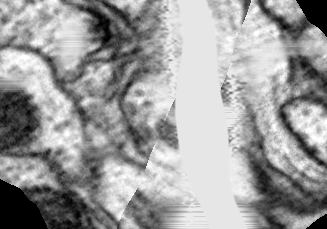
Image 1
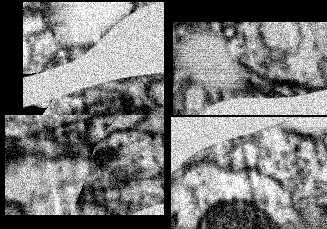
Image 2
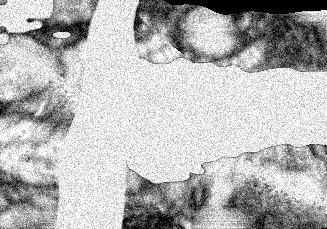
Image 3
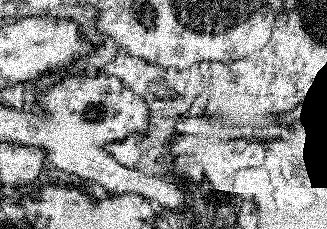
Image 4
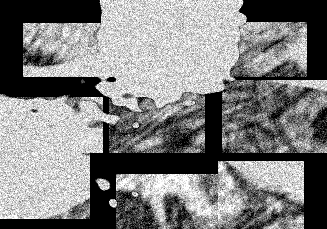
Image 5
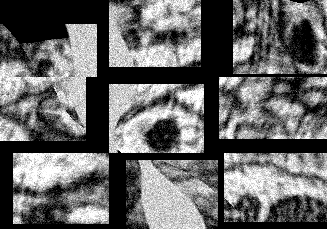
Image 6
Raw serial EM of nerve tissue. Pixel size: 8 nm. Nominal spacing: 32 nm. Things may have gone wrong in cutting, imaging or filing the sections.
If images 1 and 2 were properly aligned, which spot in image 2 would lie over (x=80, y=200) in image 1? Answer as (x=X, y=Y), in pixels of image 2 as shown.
(x=133, y=98)

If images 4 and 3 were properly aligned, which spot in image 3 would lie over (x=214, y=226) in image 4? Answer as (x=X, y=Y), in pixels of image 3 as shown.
(x=293, y=29)

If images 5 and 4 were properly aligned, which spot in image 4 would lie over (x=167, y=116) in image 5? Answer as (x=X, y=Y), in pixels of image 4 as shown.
(x=24, y=31)

